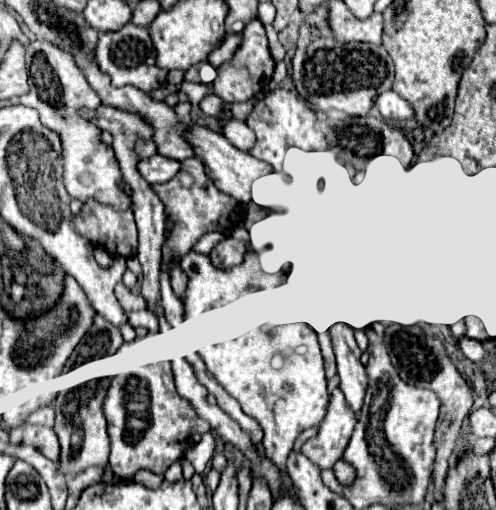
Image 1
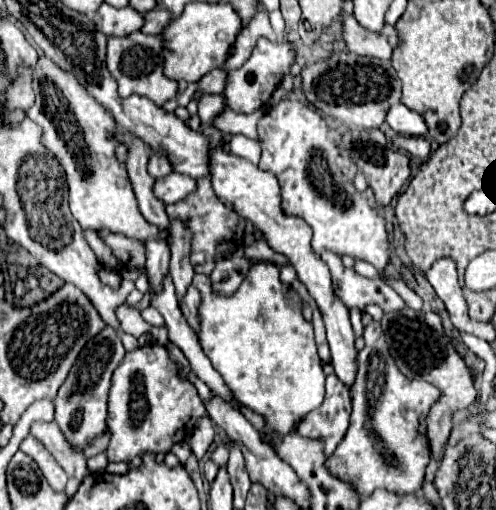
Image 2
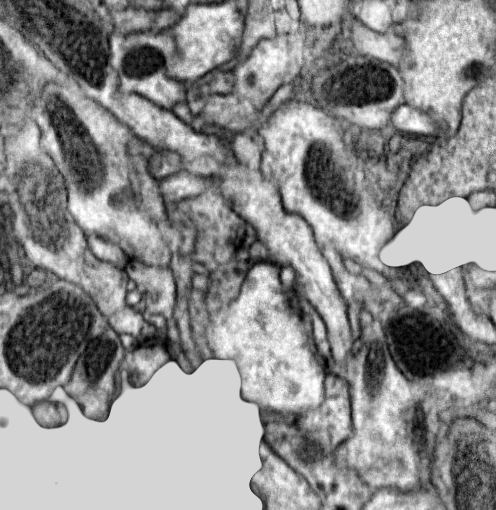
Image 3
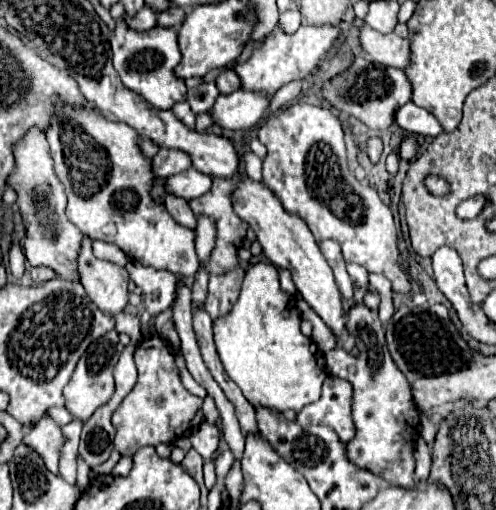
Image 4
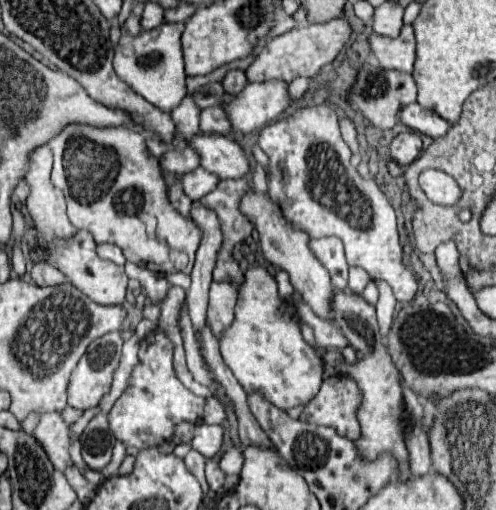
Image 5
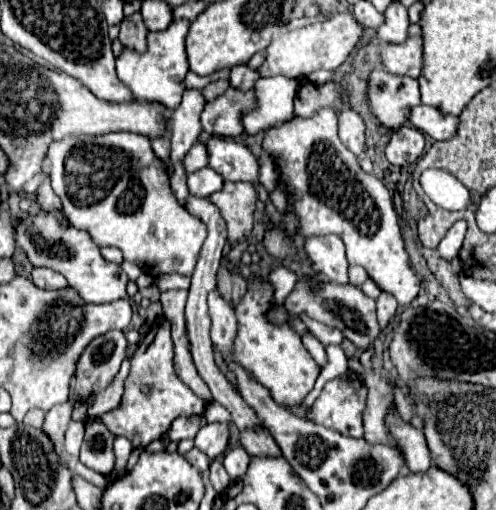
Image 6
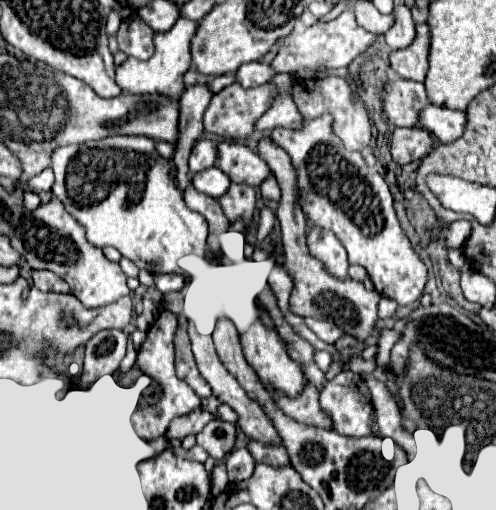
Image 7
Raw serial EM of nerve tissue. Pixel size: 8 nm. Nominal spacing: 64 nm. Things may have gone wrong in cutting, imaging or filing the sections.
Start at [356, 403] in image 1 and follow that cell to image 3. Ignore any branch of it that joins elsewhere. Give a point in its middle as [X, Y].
[291, 239]

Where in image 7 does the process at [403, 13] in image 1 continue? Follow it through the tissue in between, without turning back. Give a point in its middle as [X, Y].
[476, 31]

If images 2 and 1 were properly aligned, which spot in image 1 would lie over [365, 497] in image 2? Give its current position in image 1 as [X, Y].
[369, 507]

